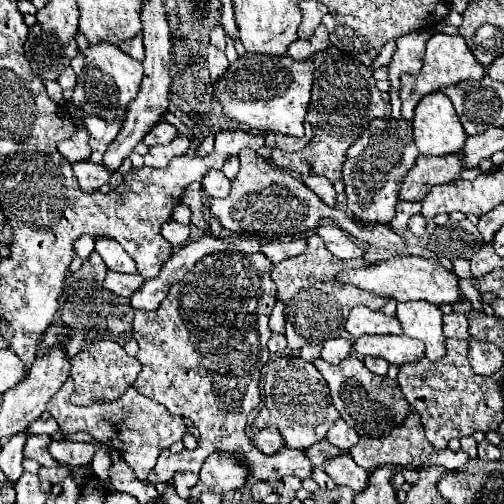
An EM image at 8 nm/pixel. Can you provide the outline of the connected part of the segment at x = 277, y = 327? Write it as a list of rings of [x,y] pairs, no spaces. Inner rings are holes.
[[[278,300],[272,314],[270,314],[270,330],[284,334],[284,324],[286,324],[284,322],[284,302]]]

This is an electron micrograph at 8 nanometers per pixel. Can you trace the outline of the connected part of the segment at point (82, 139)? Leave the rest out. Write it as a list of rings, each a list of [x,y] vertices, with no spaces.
[[[78,126],[72,138],[64,140],[58,144],[58,152],[66,156],[72,164],[74,162],[84,162],[90,158],[90,146],[88,146],[88,130],[86,126]]]

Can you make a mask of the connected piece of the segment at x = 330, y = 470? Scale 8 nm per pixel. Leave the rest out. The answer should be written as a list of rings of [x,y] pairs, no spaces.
[[[342,452],[342,454],[326,460],[326,464],[322,468],[340,486],[348,486],[354,492],[362,492],[366,488],[368,472],[360,470],[360,466],[356,466],[356,462],[352,462],[350,452]]]

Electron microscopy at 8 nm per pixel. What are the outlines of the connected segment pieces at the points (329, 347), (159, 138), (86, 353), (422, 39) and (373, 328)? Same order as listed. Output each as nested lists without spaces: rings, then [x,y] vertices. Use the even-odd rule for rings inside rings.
[[[332,338],[332,340],[326,340],[324,342],[324,348],[322,348],[322,358],[328,360],[330,364],[338,364],[342,362],[352,350],[352,344],[344,338]]]
[[[160,122],[160,124],[156,124],[146,136],[144,136],[144,144],[146,146],[156,146],[156,144],[168,144],[168,142],[172,142],[172,138],[176,138],[176,128],[172,126],[172,124],[168,124],[168,122]]]
[[[96,340],[84,346],[84,350],[72,360],[72,378],[74,378],[74,394],[72,402],[78,406],[92,406],[100,398],[106,402],[118,400],[124,390],[128,390],[140,374],[140,362],[126,354],[124,346],[114,340]]]
[[[412,32],[402,38],[398,38],[398,50],[394,52],[390,64],[388,64],[388,82],[390,88],[398,92],[400,76],[402,74],[416,74],[422,68],[424,60],[424,46],[428,42],[428,32]]]
[[[356,306],[348,316],[346,330],[354,338],[360,338],[364,334],[400,334],[402,326],[396,316],[388,316],[384,312],[372,312],[364,306]]]

